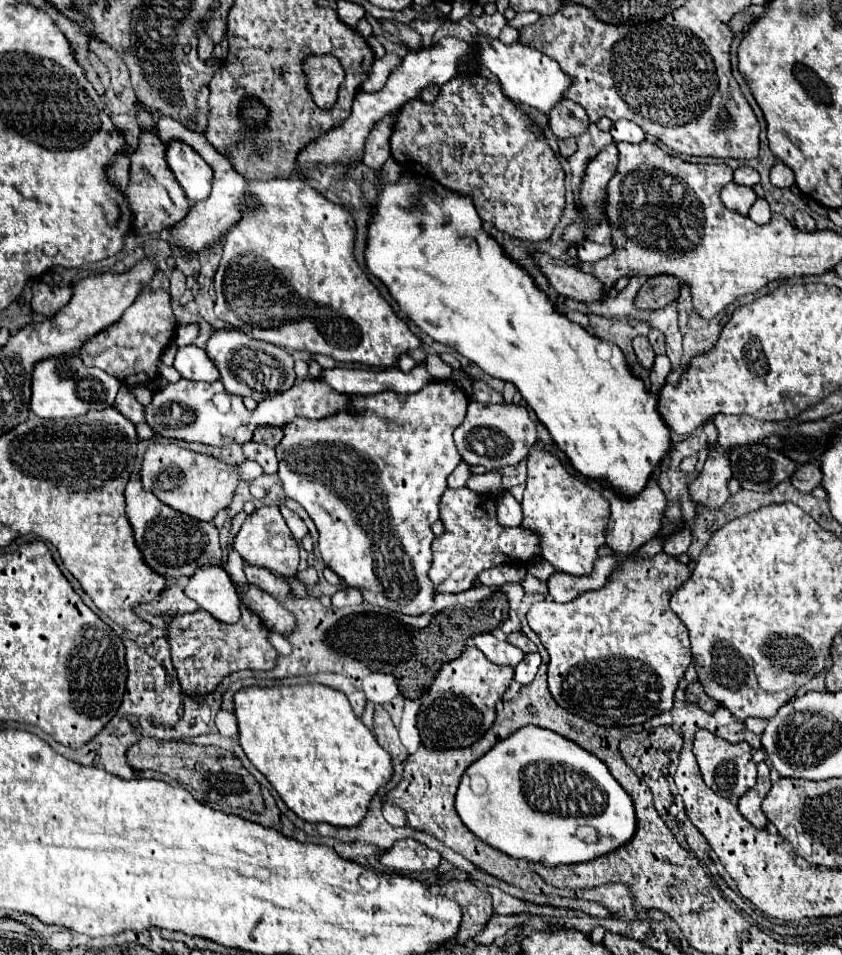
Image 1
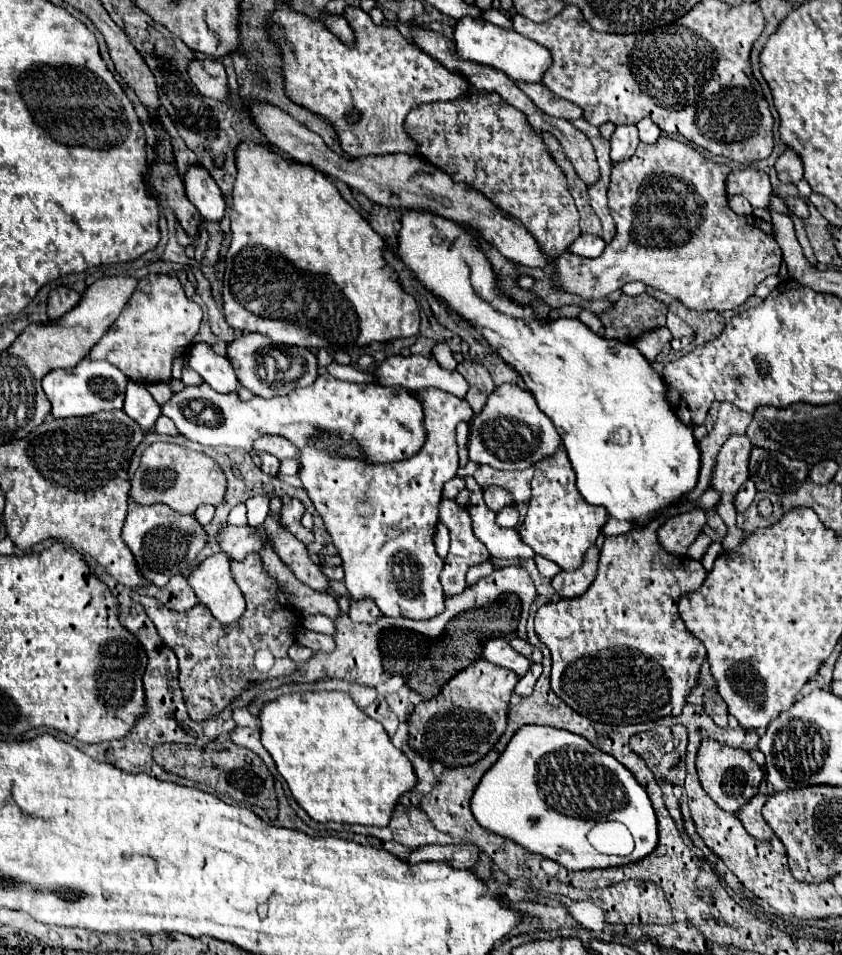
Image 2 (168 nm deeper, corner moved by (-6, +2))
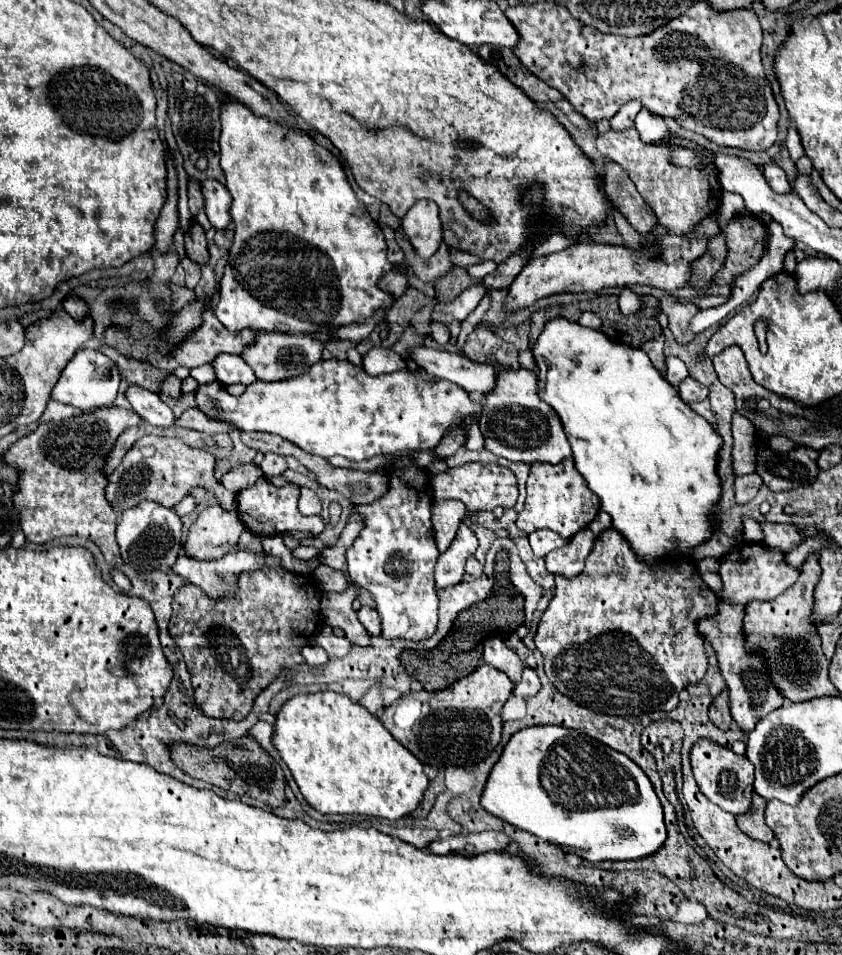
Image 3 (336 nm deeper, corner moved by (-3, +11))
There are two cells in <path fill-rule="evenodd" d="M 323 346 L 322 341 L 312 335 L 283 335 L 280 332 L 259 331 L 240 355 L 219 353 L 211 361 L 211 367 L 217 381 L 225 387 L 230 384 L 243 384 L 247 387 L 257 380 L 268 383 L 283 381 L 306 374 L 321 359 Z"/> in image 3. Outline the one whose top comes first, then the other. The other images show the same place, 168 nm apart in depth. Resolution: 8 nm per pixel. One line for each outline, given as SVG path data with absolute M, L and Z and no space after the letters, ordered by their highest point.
M256 332L255 338L240 353L241 358L249 365L258 380L277 382L298 378L306 374L322 357L322 341L312 335L283 335L280 332Z
M219 353L211 361L211 367L217 381L225 387L230 384L243 384L247 387L258 380L241 355Z

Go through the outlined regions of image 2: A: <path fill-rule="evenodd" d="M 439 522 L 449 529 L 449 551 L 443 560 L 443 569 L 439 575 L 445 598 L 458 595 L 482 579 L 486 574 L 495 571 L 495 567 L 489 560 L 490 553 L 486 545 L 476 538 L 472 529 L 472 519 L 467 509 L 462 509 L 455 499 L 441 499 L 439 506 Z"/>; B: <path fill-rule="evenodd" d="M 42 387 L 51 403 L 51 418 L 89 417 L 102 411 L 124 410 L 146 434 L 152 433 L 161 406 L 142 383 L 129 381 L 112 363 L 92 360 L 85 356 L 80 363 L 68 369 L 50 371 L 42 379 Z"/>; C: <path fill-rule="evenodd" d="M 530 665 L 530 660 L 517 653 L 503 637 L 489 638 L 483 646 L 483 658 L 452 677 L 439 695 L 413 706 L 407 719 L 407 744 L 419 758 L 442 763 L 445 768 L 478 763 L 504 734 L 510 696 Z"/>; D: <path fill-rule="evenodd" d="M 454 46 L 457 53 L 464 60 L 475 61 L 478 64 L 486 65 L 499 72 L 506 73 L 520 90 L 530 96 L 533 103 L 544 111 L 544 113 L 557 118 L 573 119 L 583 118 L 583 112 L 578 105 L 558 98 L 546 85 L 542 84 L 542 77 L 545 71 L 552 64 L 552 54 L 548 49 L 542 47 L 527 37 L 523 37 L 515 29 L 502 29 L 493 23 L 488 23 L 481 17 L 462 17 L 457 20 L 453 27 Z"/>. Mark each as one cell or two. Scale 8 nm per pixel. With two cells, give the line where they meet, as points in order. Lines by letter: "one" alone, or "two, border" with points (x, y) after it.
A: two, border (488, 560), (474, 564), (465, 573), (464, 579), (467, 585)
B: two, border (128, 379), (122, 403), (123, 409)
C: two, border (482, 658), (497, 666), (511, 670), (518, 678)
D: two, border (513, 81), (527, 81), (540, 82)

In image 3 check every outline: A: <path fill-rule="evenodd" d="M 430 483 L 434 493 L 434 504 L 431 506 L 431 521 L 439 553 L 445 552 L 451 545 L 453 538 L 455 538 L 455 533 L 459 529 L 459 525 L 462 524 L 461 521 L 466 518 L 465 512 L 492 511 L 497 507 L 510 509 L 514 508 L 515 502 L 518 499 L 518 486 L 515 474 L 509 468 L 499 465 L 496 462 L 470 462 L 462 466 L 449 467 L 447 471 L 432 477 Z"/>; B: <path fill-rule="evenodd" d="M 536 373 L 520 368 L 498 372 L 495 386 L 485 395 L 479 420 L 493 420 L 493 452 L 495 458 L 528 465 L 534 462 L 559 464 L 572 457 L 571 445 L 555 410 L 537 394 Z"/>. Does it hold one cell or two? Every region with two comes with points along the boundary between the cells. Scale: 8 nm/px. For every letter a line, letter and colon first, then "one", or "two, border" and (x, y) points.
A: two, border (434, 499), (454, 498), (467, 510)
B: one

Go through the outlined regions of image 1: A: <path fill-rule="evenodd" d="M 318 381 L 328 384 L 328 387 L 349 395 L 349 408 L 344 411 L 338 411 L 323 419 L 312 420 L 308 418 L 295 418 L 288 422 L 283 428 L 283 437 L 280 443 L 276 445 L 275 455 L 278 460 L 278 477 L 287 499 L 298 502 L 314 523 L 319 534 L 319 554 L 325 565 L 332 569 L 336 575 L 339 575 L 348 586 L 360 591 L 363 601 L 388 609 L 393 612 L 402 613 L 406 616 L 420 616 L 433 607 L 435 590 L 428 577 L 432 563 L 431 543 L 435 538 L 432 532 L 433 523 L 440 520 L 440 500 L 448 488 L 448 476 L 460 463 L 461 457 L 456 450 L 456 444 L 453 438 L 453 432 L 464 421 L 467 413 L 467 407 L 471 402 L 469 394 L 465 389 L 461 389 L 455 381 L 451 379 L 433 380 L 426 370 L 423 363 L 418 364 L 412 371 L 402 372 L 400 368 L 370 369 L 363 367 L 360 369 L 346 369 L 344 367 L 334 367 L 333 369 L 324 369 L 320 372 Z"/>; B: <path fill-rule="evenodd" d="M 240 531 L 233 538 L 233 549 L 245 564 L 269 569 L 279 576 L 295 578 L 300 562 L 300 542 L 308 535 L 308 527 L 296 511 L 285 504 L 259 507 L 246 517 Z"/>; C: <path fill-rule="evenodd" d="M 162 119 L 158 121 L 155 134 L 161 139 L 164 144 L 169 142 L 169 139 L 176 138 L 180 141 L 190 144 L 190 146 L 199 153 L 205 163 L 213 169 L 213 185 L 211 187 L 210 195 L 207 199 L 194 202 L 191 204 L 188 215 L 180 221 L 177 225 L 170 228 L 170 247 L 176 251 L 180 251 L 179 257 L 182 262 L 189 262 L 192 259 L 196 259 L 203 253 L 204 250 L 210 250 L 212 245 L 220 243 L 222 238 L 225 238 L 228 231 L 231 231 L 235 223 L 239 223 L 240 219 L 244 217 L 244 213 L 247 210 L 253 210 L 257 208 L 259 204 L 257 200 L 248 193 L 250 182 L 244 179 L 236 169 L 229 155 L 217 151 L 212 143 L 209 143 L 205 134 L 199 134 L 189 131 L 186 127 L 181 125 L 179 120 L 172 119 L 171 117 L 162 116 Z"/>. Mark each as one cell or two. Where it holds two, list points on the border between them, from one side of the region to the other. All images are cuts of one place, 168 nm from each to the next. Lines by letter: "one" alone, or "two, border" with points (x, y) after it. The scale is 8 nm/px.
A: two, border (433, 380), (430, 380), (413, 392), (381, 390), (373, 394), (352, 393), (349, 396)
B: two, border (279, 506), (279, 513), (284, 519), (288, 530), (299, 542)
C: one

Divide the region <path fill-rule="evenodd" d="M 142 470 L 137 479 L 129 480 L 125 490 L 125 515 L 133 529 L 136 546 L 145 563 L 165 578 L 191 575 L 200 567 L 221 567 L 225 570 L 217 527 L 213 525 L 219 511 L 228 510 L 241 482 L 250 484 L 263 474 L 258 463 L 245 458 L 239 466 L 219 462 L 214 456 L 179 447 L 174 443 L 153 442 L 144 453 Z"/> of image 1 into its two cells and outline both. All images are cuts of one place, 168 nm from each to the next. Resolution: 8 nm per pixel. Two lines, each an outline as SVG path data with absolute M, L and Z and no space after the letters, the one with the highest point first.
M153 442L144 453L139 472L144 490L152 491L161 503L200 521L213 523L219 511L228 510L241 482L250 484L263 474L258 463L245 458L239 466L219 462L214 456L179 447L174 443Z
M141 478L129 480L125 490L125 515L133 529L136 546L145 563L165 578L191 575L200 567L221 567L225 570L219 533L213 523L192 518L161 503L152 491L144 490Z

